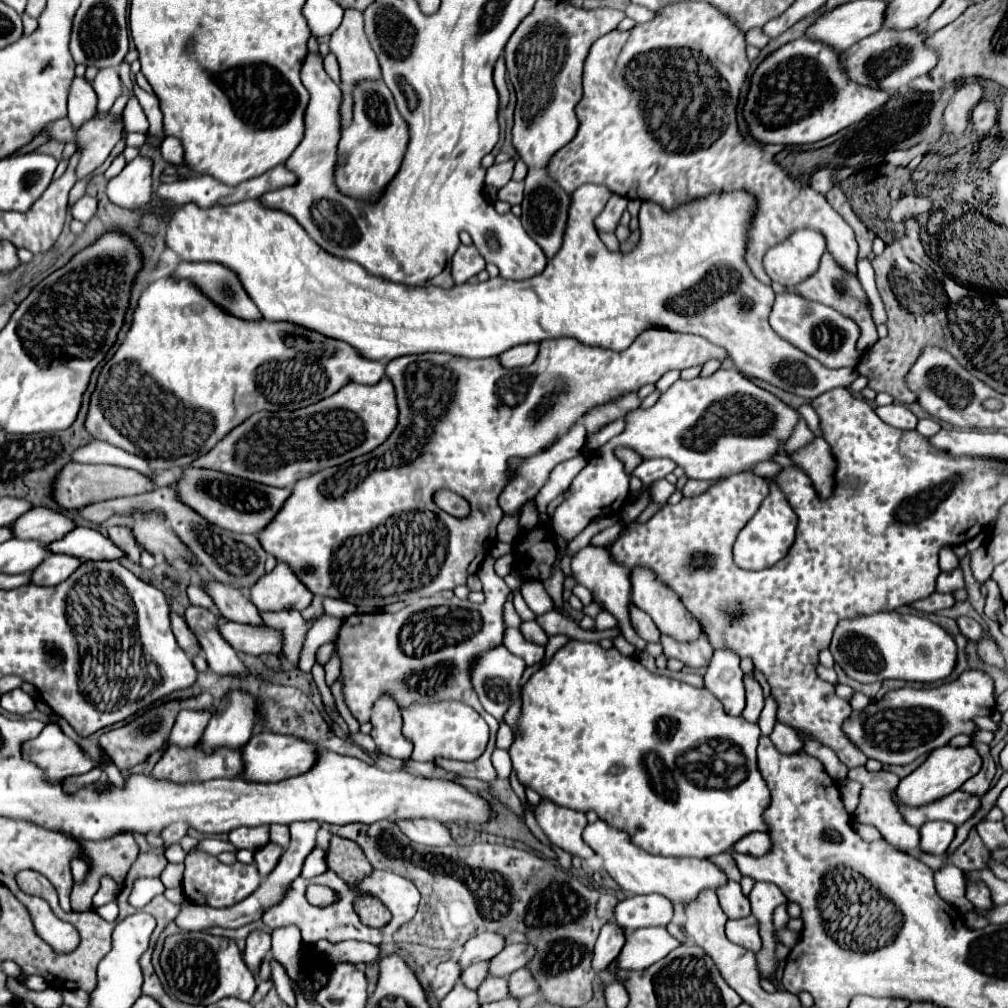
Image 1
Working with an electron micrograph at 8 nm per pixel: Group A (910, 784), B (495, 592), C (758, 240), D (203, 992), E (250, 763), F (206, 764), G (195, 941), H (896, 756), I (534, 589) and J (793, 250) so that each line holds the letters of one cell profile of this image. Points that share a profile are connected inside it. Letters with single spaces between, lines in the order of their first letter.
A
B
C
D G
E
F
H
I
J

